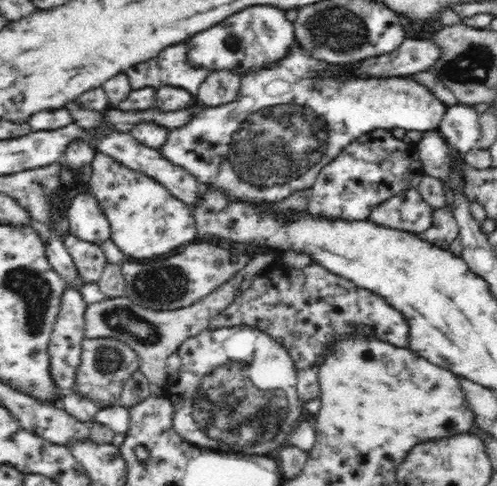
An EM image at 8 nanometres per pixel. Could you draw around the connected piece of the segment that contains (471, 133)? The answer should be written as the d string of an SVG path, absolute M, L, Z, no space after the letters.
M455 103L448 105L438 129L446 138L446 142L460 155L476 148L481 135L479 114L474 106Z

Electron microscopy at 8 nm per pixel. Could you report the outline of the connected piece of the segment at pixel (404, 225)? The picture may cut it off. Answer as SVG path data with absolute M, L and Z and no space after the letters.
M416 188L398 193L379 204L369 217L380 226L420 234L430 226L432 212L433 208Z

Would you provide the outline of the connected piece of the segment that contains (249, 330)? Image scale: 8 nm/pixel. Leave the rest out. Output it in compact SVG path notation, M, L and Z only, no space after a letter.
M247 324L219 327L184 339L177 353L181 358L178 374L168 377L164 392L174 405L173 428L188 442L223 453L268 454L283 446L292 426L298 424L304 404L297 393L297 370L286 347L259 328Z

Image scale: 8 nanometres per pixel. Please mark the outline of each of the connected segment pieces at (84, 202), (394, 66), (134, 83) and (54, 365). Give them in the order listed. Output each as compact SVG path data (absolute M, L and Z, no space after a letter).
M78 193L66 211L68 234L80 240L101 245L111 238L111 226L97 198L92 194Z
M406 38L402 46L390 55L355 62L351 73L371 78L407 77L419 71L428 71L438 56L440 50L431 40Z
M184 42L162 50L162 54L148 59L145 63L128 68L125 74L132 90L148 87L158 90L162 86L174 86L196 95L209 73L207 70L193 68L186 59L186 52L188 44Z
M67 284L67 288L61 298L60 310L56 318L55 325L52 328L51 340L48 345L48 354L50 354L51 377L55 385L65 392L73 390L75 386L75 374L80 366L80 352L84 339L84 316L88 303L82 296L82 291L78 287L72 287Z

